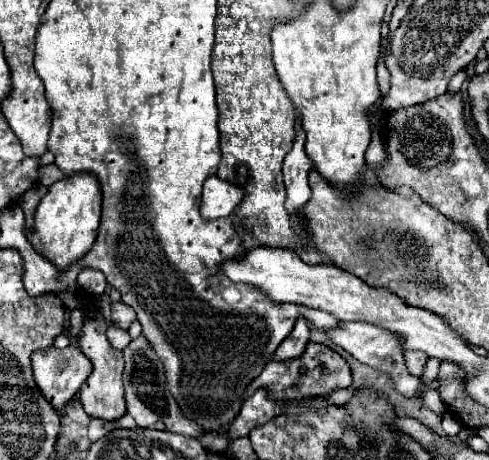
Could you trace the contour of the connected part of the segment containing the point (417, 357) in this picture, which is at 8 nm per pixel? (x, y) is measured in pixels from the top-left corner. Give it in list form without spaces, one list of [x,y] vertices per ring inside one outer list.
[[[411,350],[405,352],[405,364],[413,376],[421,376],[425,362],[427,362],[427,356],[423,356],[423,352],[411,352]]]

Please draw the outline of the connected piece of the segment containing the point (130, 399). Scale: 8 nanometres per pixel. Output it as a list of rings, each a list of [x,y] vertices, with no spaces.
[[[141,334],[135,340],[129,342],[127,348],[123,348],[123,356],[125,356],[125,372],[123,372],[123,382],[125,382],[125,400],[127,400],[127,412],[135,418],[135,422],[141,428],[153,426],[157,420],[165,422],[169,432],[175,434],[185,434],[185,436],[193,436],[197,438],[199,434],[203,434],[203,428],[193,424],[193,420],[185,418],[183,410],[179,408],[177,400],[173,398],[173,394],[167,388],[165,382],[165,370],[163,364],[159,360],[159,356],[155,354],[153,344]]]

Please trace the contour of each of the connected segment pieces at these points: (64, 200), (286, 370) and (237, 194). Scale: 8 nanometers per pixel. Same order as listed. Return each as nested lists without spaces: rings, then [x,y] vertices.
[[[75,172],[59,182],[55,182],[35,212],[35,232],[27,232],[33,248],[51,260],[59,270],[67,268],[71,262],[79,260],[87,248],[95,242],[95,232],[99,228],[101,212],[101,188],[99,180],[91,172]]]
[[[309,342],[307,350],[303,352],[303,356],[299,360],[289,360],[289,362],[275,362],[271,360],[263,372],[247,386],[245,398],[249,398],[255,390],[265,388],[267,396],[273,400],[281,400],[281,398],[303,398],[303,396],[327,396],[339,388],[349,388],[351,386],[351,370],[347,366],[347,362],[333,352],[331,348],[323,346],[323,344],[315,344]]]
[[[209,176],[203,184],[201,216],[205,220],[229,216],[233,208],[241,202],[241,198],[243,198],[243,190],[239,186],[219,180],[217,176]]]

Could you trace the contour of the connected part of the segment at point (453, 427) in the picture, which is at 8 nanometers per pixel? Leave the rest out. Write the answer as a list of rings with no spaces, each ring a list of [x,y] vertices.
[[[449,412],[447,416],[443,416],[441,426],[443,426],[443,432],[445,432],[447,436],[457,436],[457,434],[459,434],[459,430],[463,428],[463,426],[461,426],[461,422],[459,422],[451,412]]]

